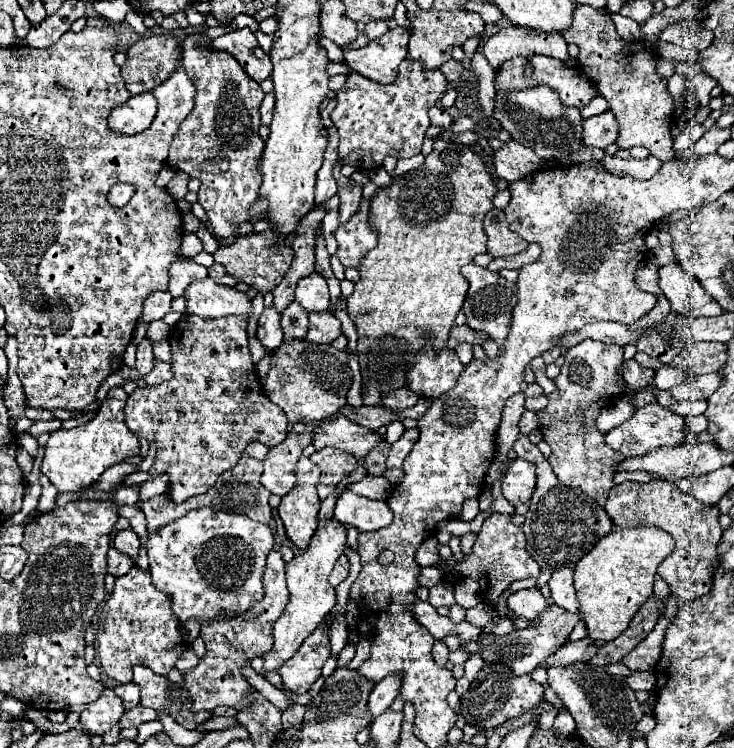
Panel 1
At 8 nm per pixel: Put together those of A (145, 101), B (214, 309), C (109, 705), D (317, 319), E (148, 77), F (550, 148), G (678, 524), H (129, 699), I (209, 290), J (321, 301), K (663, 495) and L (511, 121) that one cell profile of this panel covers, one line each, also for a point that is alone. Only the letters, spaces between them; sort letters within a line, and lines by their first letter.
A
B I
C
D
E
F L
G K
H
J

